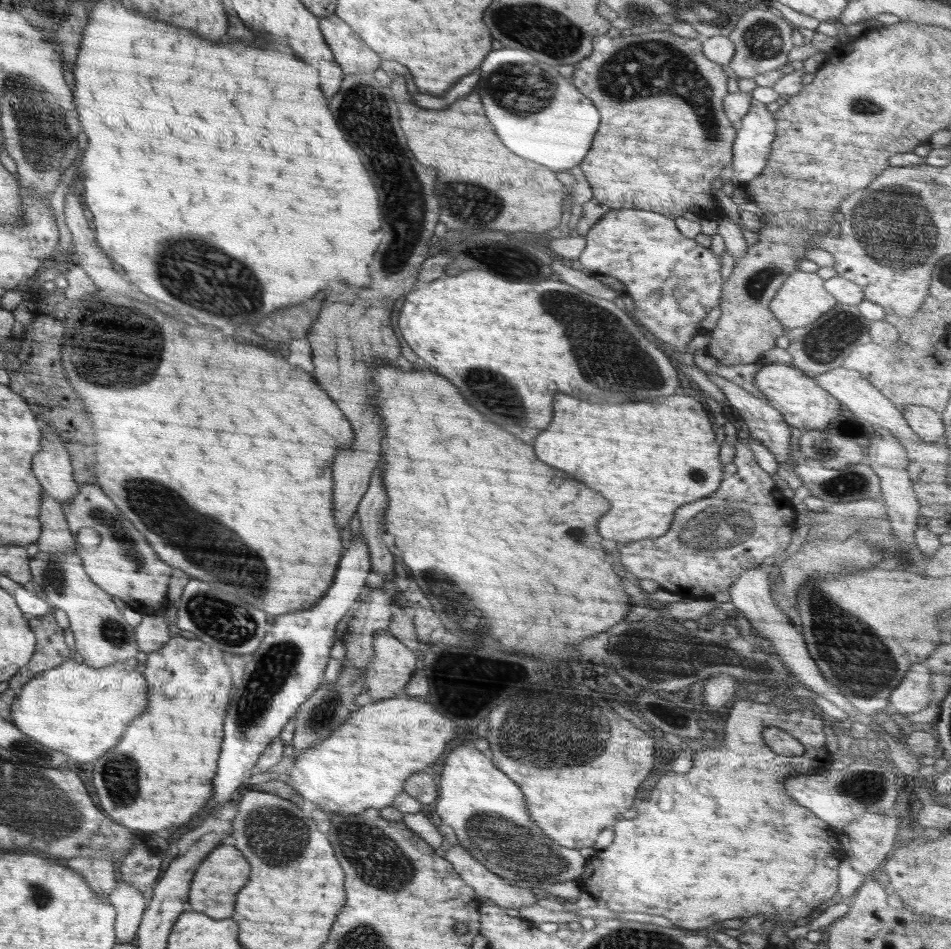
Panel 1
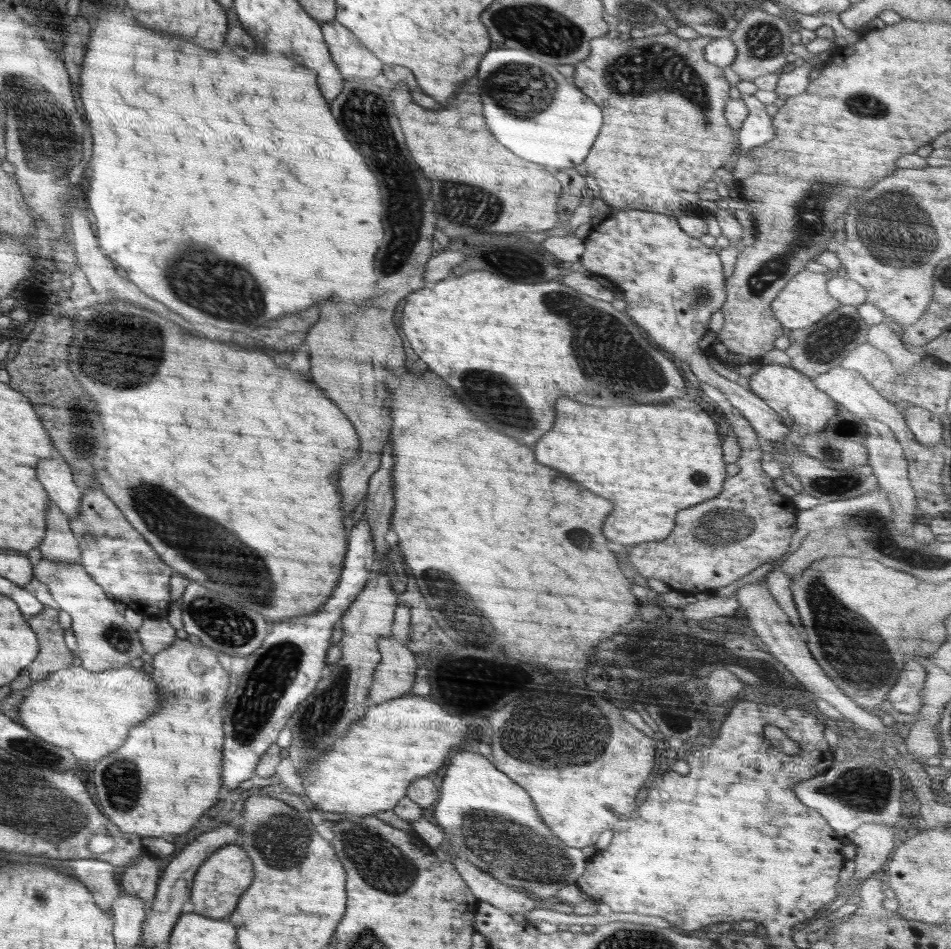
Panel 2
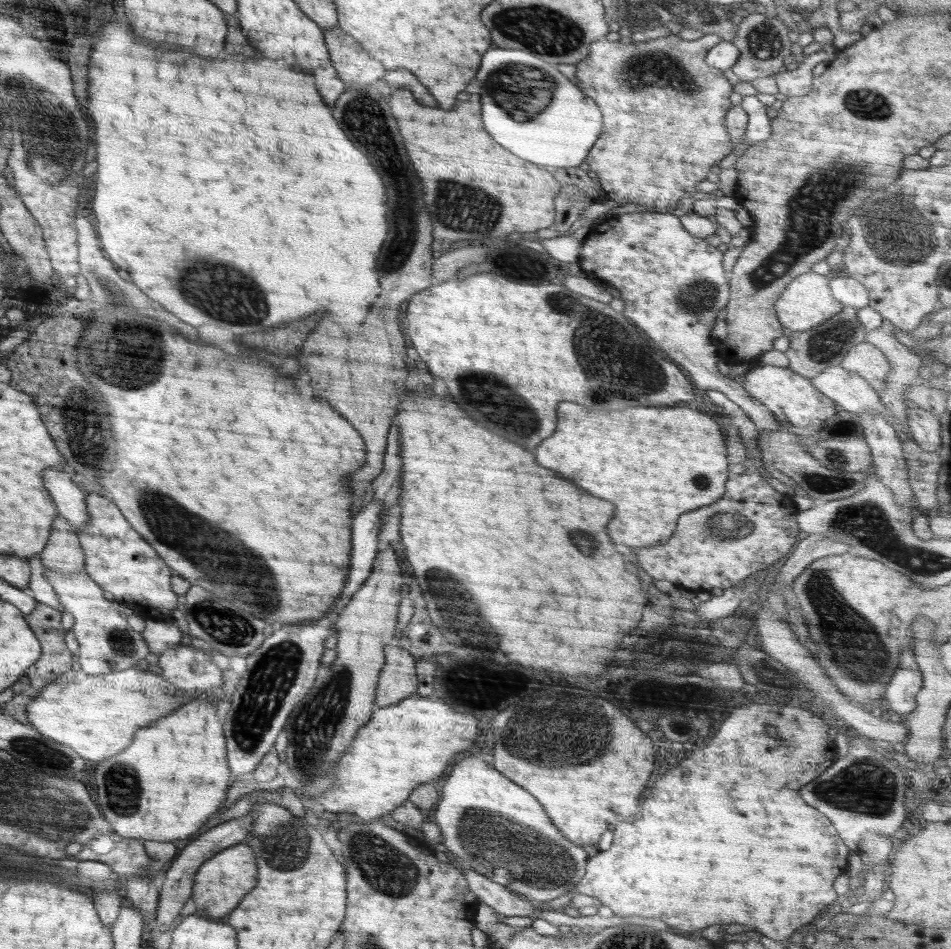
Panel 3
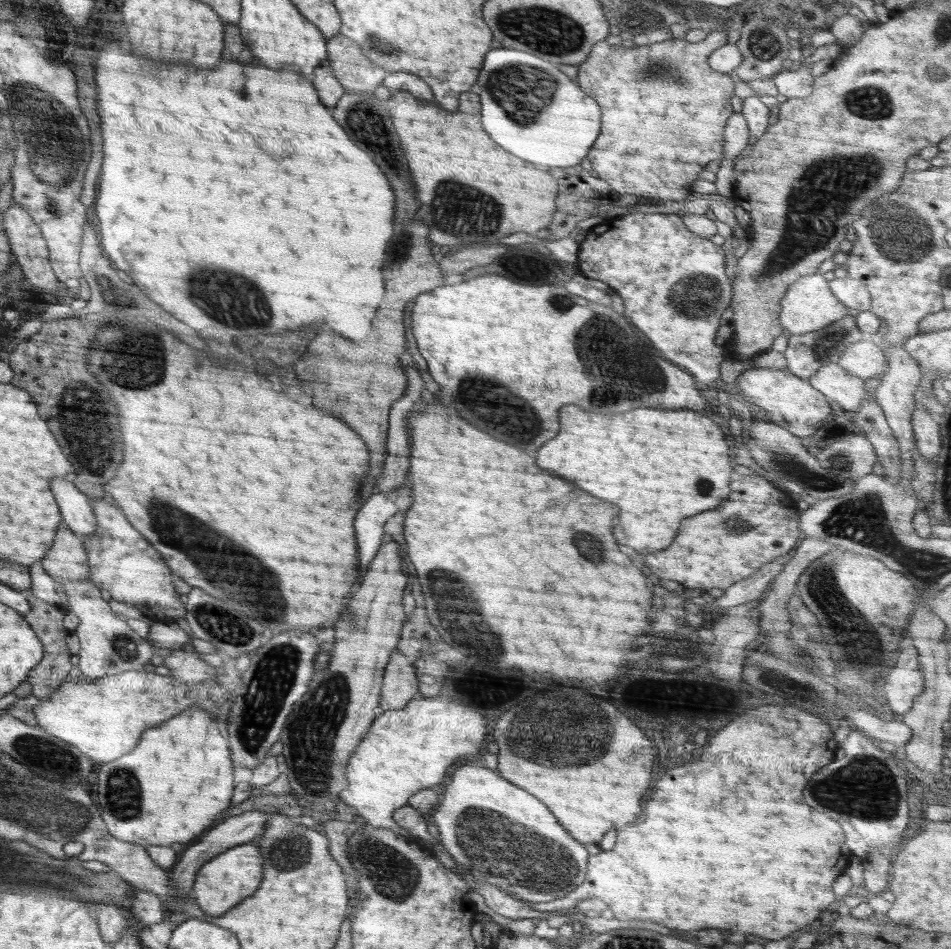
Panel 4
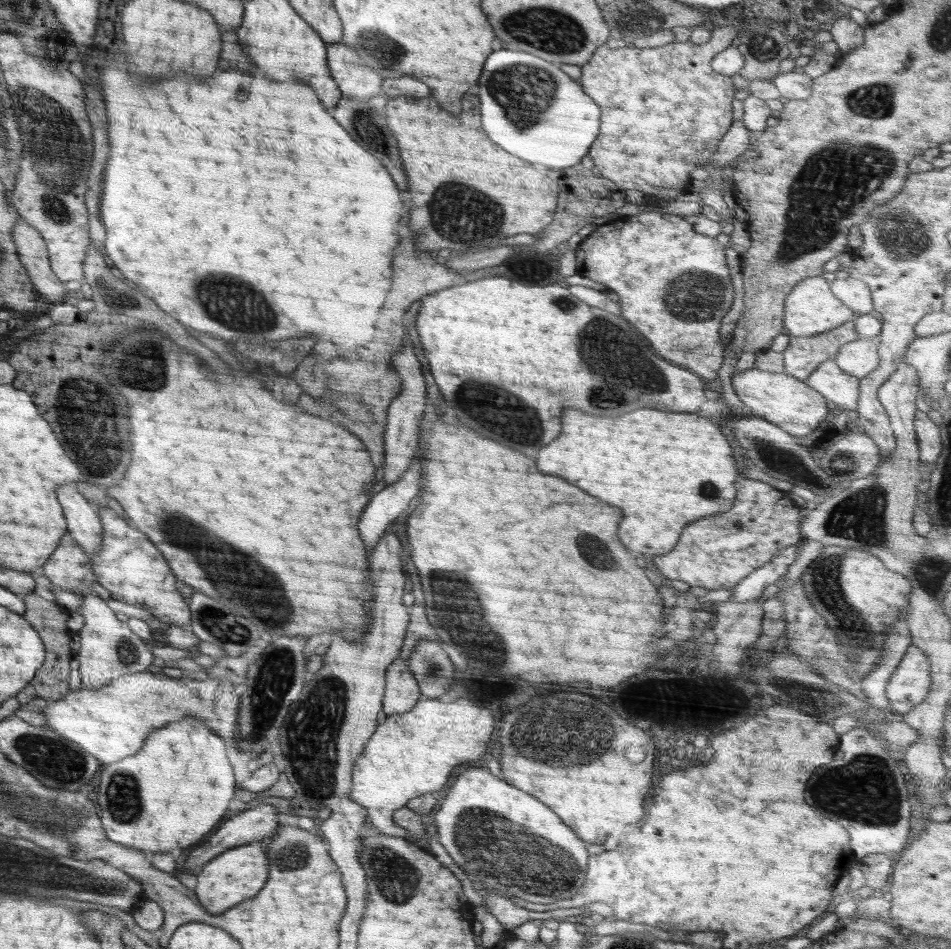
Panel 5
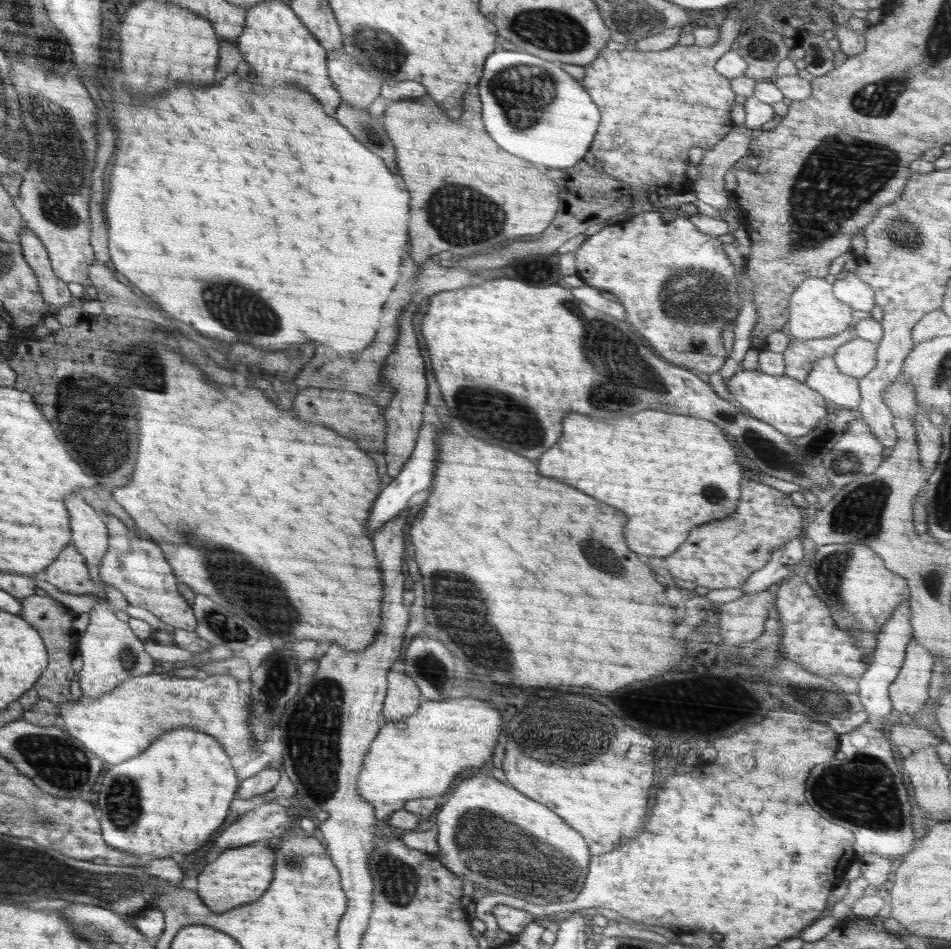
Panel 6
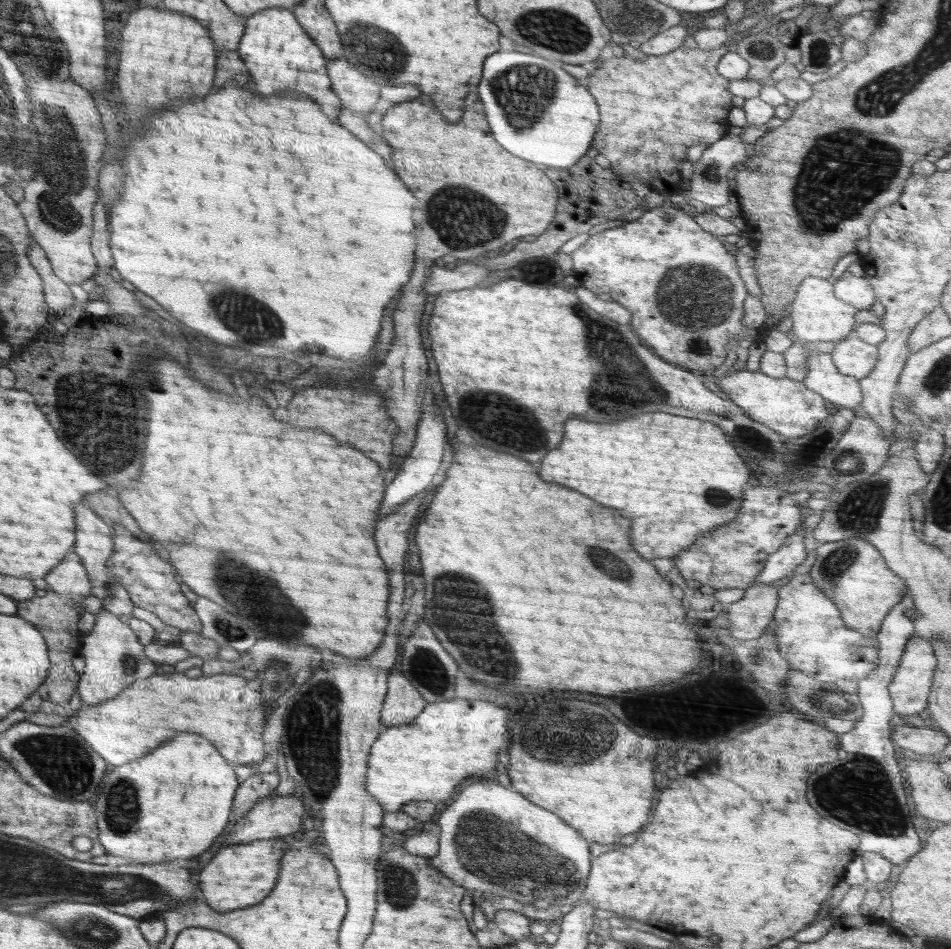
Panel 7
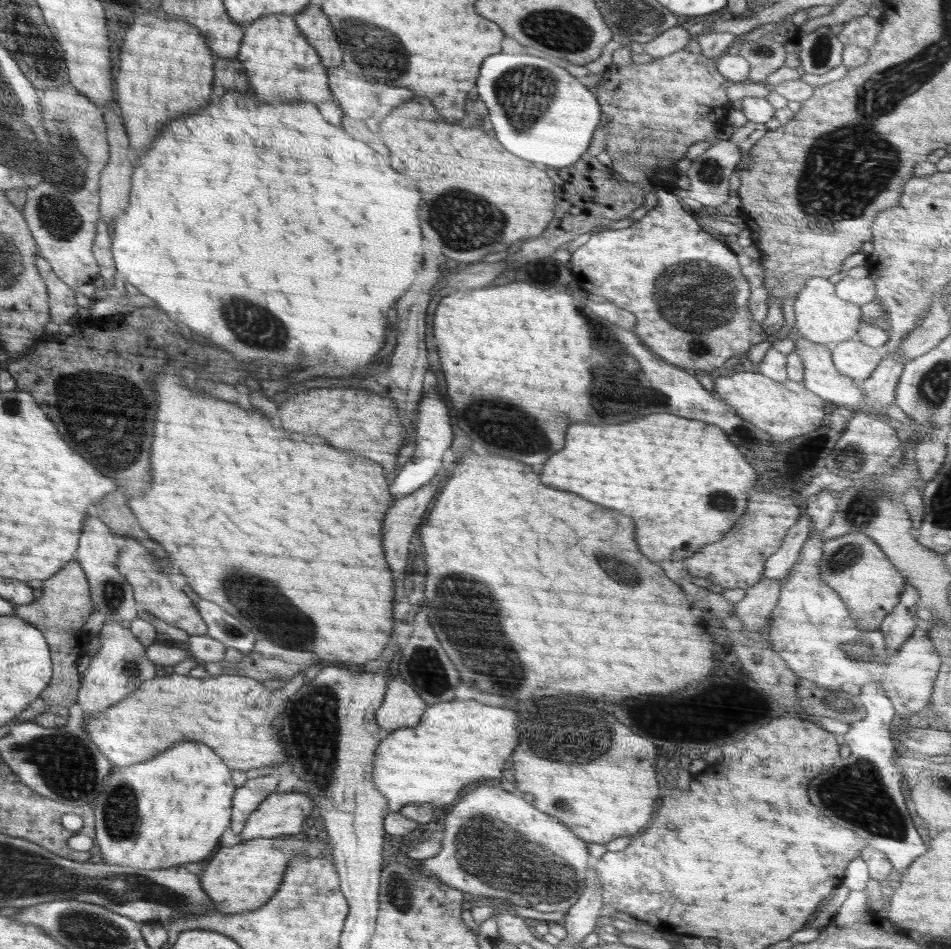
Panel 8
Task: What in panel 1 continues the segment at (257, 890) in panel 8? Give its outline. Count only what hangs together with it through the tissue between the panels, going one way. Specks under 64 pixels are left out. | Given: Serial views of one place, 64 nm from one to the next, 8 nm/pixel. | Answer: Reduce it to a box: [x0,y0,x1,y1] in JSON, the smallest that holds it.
[189,846,250,918]

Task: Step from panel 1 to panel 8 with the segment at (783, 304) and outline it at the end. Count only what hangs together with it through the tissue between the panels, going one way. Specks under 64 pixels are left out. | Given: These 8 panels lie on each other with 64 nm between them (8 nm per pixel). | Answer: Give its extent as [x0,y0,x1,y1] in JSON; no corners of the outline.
[794,277,861,347]

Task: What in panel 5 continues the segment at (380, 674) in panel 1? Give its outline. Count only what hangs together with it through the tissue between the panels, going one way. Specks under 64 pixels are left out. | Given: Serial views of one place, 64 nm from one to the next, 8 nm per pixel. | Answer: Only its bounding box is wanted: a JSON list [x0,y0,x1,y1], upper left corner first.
[383,657,422,715]

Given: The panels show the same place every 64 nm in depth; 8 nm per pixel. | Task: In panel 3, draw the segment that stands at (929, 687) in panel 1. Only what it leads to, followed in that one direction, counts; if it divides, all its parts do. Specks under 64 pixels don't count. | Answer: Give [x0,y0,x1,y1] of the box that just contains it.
[883,649,923,714]

